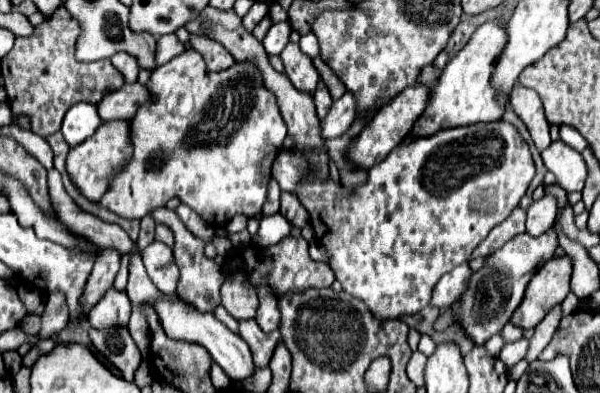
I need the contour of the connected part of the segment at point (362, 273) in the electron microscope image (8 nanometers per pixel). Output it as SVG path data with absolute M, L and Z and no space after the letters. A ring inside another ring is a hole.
M498 120L498 122L490 122L490 124L470 124L470 126L438 130L436 134L426 136L426 138L406 140L400 146L396 146L386 156L386 160L382 160L380 164L370 168L366 184L362 184L358 188L346 188L342 184L336 184L332 178L320 180L316 176L316 170L310 166L310 162L302 154L294 154L294 152L286 152L286 150L282 150L278 154L278 158L274 160L272 178L278 182L280 190L296 194L300 204L308 210L310 224L312 224L312 230L316 234L316 240L318 240L320 246L326 248L326 252L328 252L328 266L334 270L336 280L342 284L342 290L348 292L350 296L362 300L366 304L366 308L372 312L374 318L378 318L378 320L394 320L394 318L402 318L402 316L408 316L408 314L416 314L416 312L420 312L422 308L426 308L430 304L430 294L434 290L434 282L438 282L438 278L442 274L450 272L454 266L460 266L460 264L468 262L470 254L474 252L474 246L478 246L494 226L498 226L500 222L504 222L512 214L512 210L518 206L520 198L526 194L528 184L530 184L532 176L534 176L534 170L536 168L534 168L528 144L522 140L518 130L512 124Z

